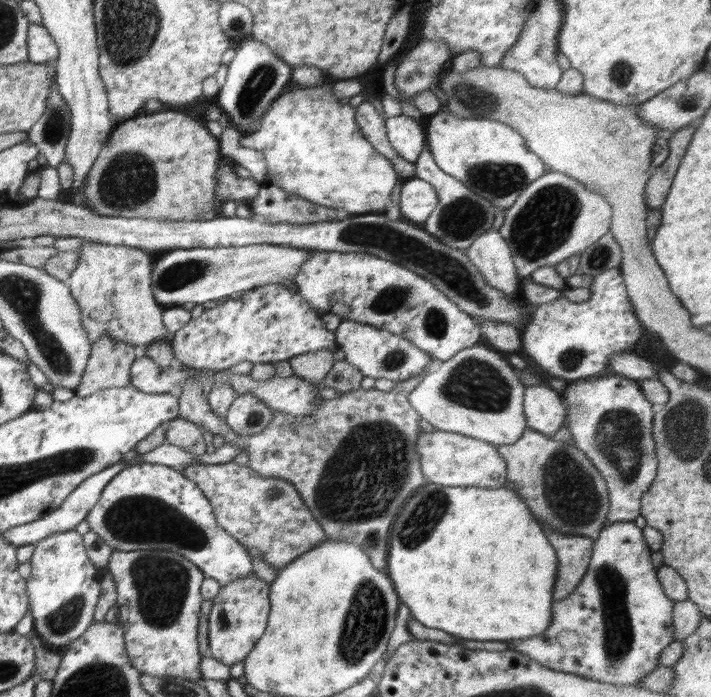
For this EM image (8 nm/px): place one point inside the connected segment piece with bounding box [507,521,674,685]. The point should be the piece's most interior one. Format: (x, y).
(612, 628)

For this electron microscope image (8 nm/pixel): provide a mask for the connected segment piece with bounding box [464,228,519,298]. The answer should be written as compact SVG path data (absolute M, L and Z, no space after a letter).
M492 228L478 236L464 252L470 262L484 275L488 284L514 298L518 290L519 277L510 248L496 229Z

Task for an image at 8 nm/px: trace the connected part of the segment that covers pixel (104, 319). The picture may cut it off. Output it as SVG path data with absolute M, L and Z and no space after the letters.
M85 239L78 250L78 265L68 277L68 284L81 309L81 324L94 344L100 336L148 346L164 341L172 347L175 340L163 324L163 306L156 303L150 291L152 260L148 251L137 246L111 245Z

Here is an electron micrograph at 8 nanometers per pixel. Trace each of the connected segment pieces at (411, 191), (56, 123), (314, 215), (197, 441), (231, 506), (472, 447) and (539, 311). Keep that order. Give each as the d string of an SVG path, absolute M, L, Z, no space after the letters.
M414 177L402 182L400 212L403 220L424 222L438 205L438 194L426 180Z
M55 77L46 100L46 112L32 125L27 138L46 157L46 166L52 168L57 168L65 160L65 146L71 129L70 108L60 97L57 86Z
M267 181L261 185L249 208L252 214L260 215L272 223L312 224L335 219L335 209L312 206L312 202L286 194L280 186Z
M176 418L170 421L169 430L166 430L166 443L184 447L194 455L203 455L206 452L206 440L198 426L186 418Z
M232 461L188 465L185 475L202 489L212 503L216 523L244 548L250 547L250 550L262 553L262 559L279 570L328 538L300 498L298 490L286 480L258 476L248 466Z
M442 430L422 432L416 442L416 453L420 455L420 469L424 477L429 483L442 486L504 487L504 482L508 480L506 461L496 448L489 442Z
M618 267L594 277L594 282L588 290L592 294L588 301L569 302L561 296L555 302L535 306L530 323L522 329L522 351L554 378L580 380L610 373L607 366L609 356L616 352L632 351L644 332L644 327L637 320L631 301L627 298L627 289Z

